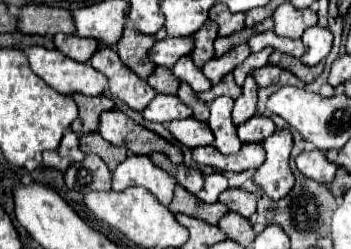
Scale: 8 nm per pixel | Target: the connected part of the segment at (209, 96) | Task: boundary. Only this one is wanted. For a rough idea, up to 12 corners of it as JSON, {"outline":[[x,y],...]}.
{"outline":[[233,74],[223,76],[209,92],[197,94],[203,102],[217,96],[239,98],[241,88],[235,84]]}

